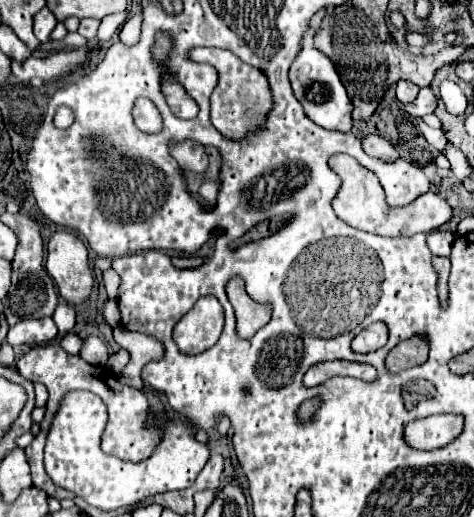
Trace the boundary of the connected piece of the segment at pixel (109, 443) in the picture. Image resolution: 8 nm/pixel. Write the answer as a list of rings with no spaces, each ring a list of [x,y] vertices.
[[[54,342],[54,344],[36,346],[30,352],[26,352],[16,362],[16,368],[18,368],[18,372],[24,378],[28,378],[32,382],[44,384],[48,388],[48,394],[50,394],[48,404],[46,404],[46,416],[42,420],[42,432],[24,450],[26,452],[26,458],[28,458],[28,464],[32,468],[32,482],[34,482],[34,486],[40,488],[42,486],[40,480],[50,480],[46,476],[46,472],[44,472],[44,466],[42,466],[44,440],[46,440],[46,432],[50,432],[50,426],[52,426],[54,414],[60,408],[60,402],[72,390],[88,390],[88,392],[94,392],[108,406],[110,418],[108,418],[106,430],[102,434],[102,450],[104,452],[108,452],[112,456],[118,456],[118,458],[124,458],[124,460],[130,460],[130,462],[140,462],[140,460],[146,460],[152,454],[152,450],[162,442],[162,430],[146,424],[148,412],[150,412],[150,404],[148,404],[146,394],[142,390],[138,390],[138,388],[132,388],[132,386],[122,384],[118,380],[118,376],[112,374],[106,366],[94,366],[94,364],[86,364],[82,358],[66,356],[66,352],[62,350],[62,346],[58,342]]]

